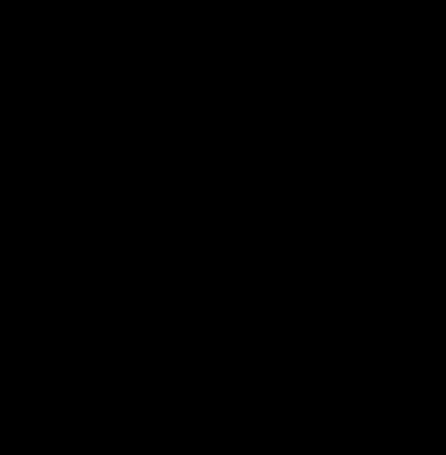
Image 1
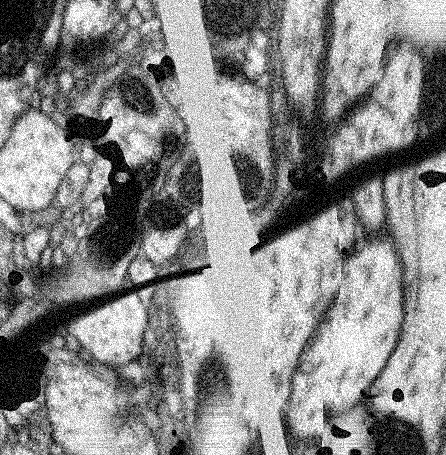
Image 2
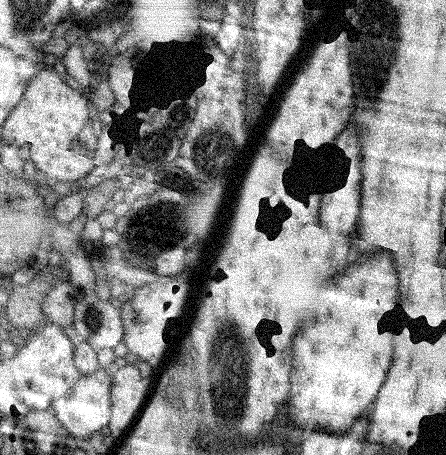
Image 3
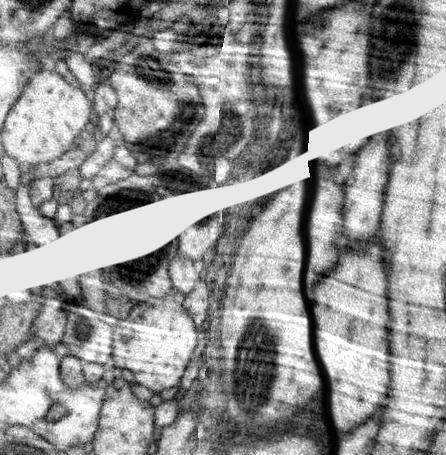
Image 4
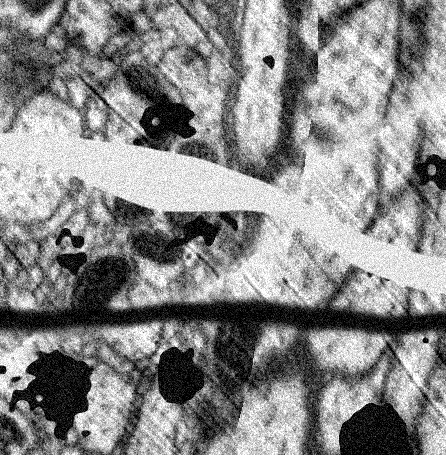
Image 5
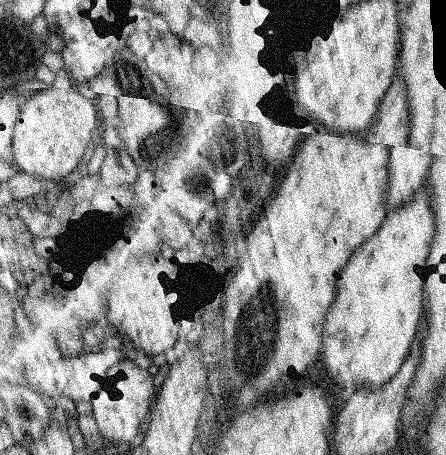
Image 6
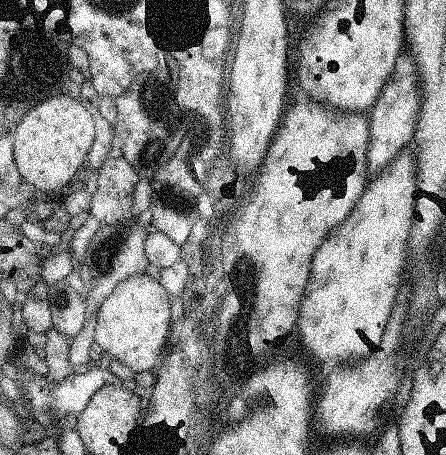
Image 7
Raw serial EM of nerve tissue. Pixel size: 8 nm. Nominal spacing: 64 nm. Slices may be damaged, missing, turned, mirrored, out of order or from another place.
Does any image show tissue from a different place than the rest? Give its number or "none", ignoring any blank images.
none

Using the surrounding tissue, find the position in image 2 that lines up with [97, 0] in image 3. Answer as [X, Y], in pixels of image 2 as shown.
[83, 31]

